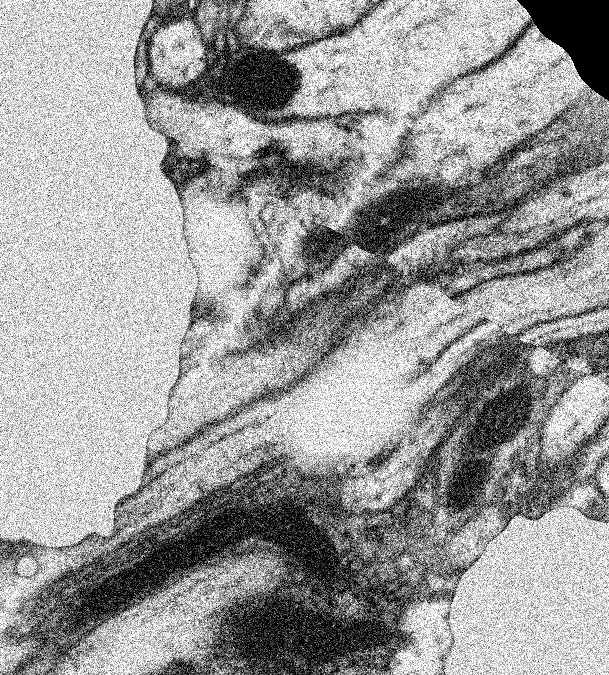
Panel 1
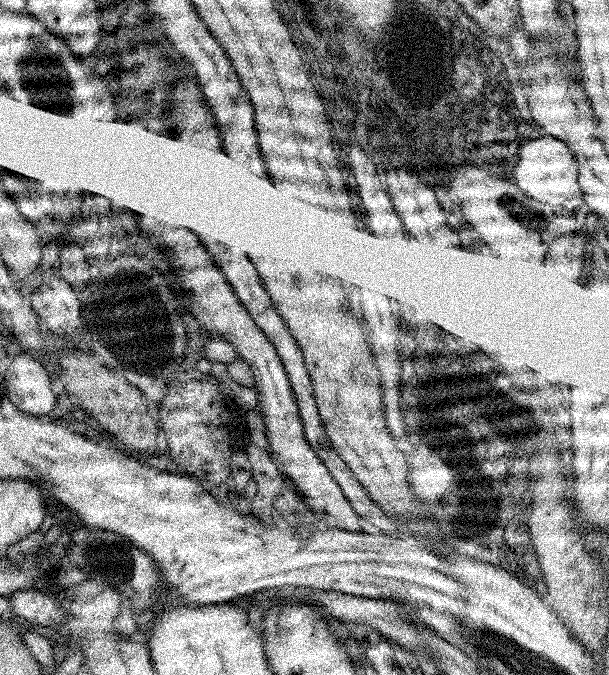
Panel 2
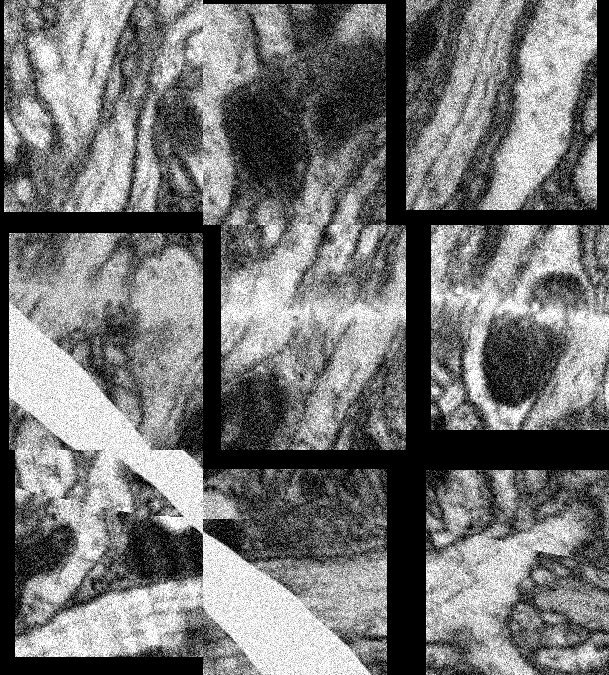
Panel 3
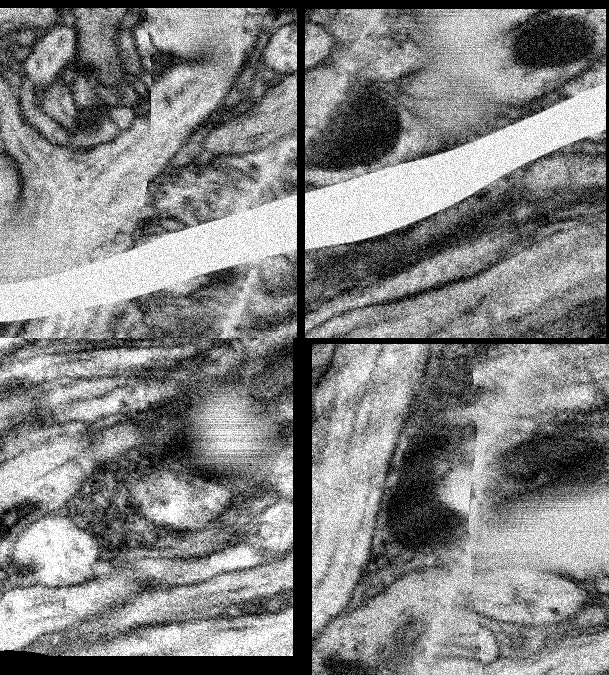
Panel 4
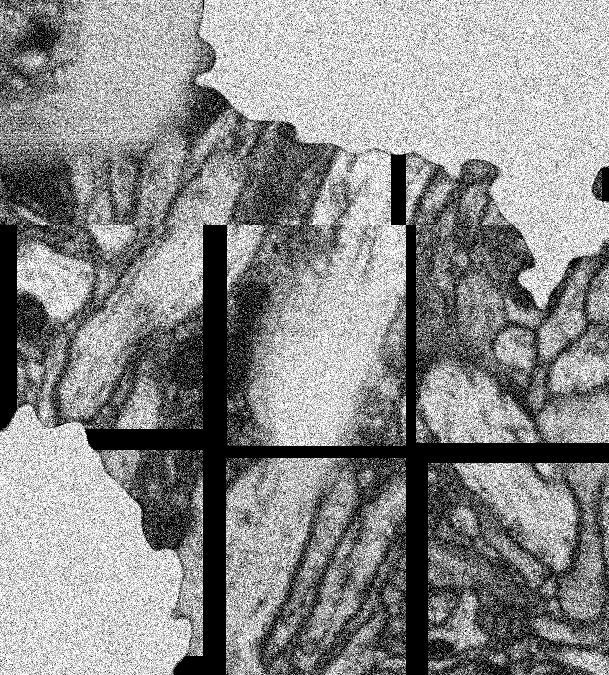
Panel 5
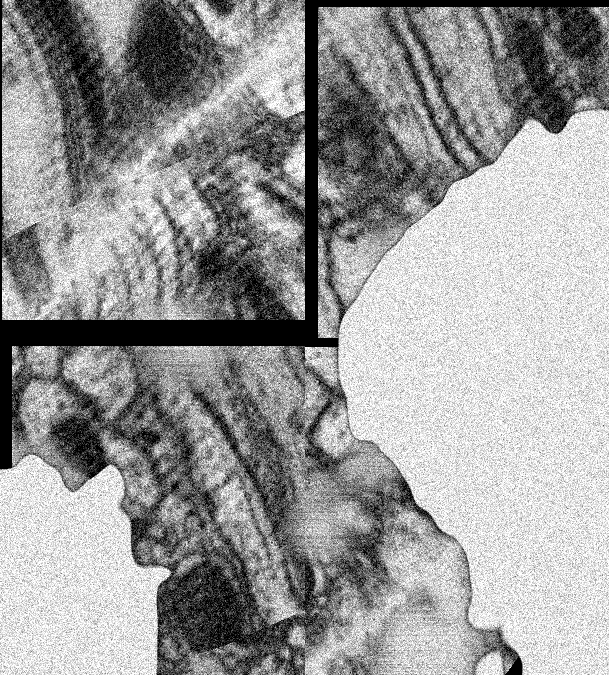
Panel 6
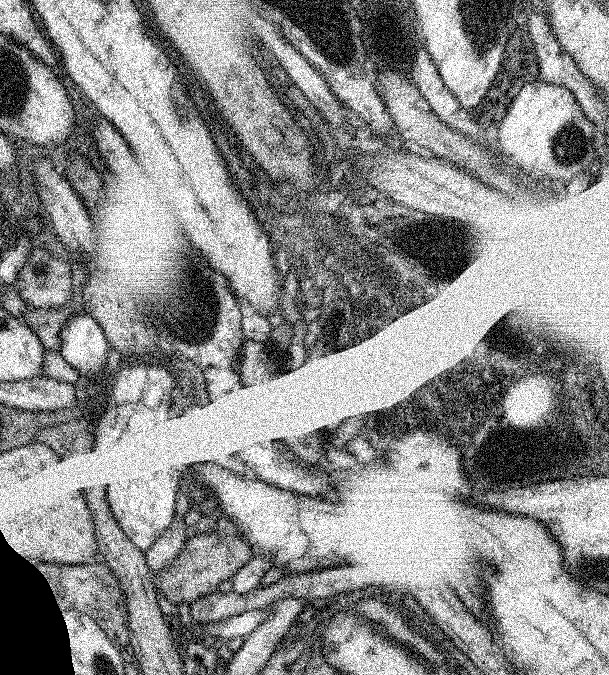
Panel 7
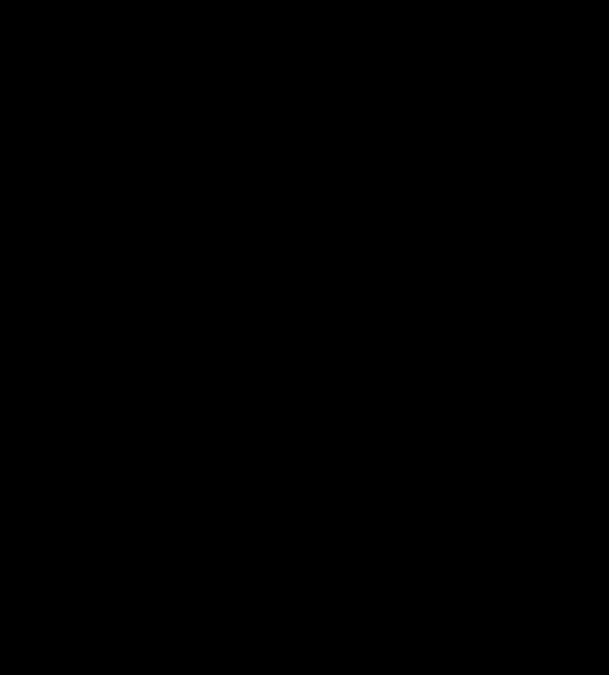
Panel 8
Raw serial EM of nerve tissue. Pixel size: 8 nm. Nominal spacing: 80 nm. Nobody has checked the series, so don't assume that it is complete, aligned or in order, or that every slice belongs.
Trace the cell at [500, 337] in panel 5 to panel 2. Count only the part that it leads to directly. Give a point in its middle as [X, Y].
[28, 383]

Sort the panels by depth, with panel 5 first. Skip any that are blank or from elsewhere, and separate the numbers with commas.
5, 7, 3, 4, 2, 6, 1

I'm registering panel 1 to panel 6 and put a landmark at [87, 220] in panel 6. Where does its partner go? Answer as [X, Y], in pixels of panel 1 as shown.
[263, 439]

